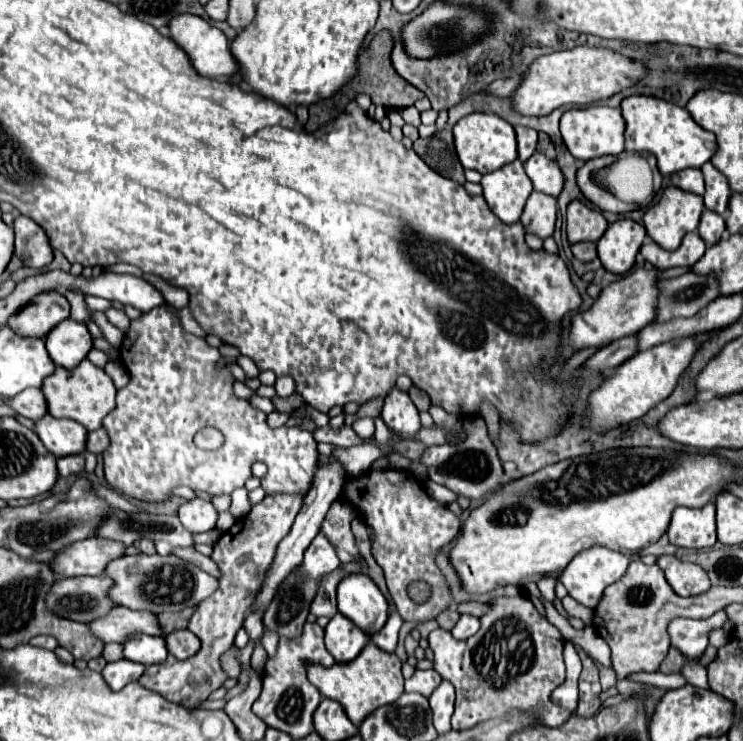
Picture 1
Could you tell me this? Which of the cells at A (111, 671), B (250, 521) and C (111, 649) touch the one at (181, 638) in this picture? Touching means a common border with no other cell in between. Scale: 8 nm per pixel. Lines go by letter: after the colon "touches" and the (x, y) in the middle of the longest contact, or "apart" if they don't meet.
A: apart
B: touches (192, 654)
C: apart

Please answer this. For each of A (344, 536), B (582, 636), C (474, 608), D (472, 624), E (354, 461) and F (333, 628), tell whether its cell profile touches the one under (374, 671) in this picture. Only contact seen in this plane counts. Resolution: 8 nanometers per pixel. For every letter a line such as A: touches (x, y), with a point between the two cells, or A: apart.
A: apart
B: apart
C: apart
D: apart
E: apart
F: touches (355, 657)

